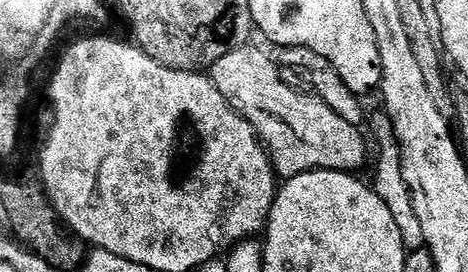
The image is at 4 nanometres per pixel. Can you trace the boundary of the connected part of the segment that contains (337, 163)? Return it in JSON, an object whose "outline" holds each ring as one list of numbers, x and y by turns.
{"outline":[[248,44,221,56,221,60,212,62,209,67,211,83,225,96,228,102,238,114,255,129,255,135,260,142,267,147,271,164,280,179,286,180,304,174,310,170,345,170,359,172,359,169,367,162,367,142,363,139,363,130,358,126,349,124,349,120,341,120,329,104,325,104,314,93,302,94,294,90,285,79,282,78,280,67,270,53,258,50,255,44]]}

